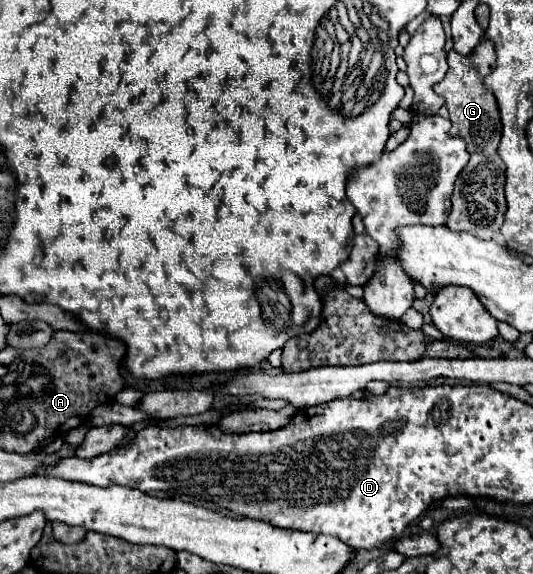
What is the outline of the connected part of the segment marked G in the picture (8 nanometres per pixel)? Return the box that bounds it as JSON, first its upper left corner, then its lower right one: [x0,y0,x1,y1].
[435,39,501,153]

